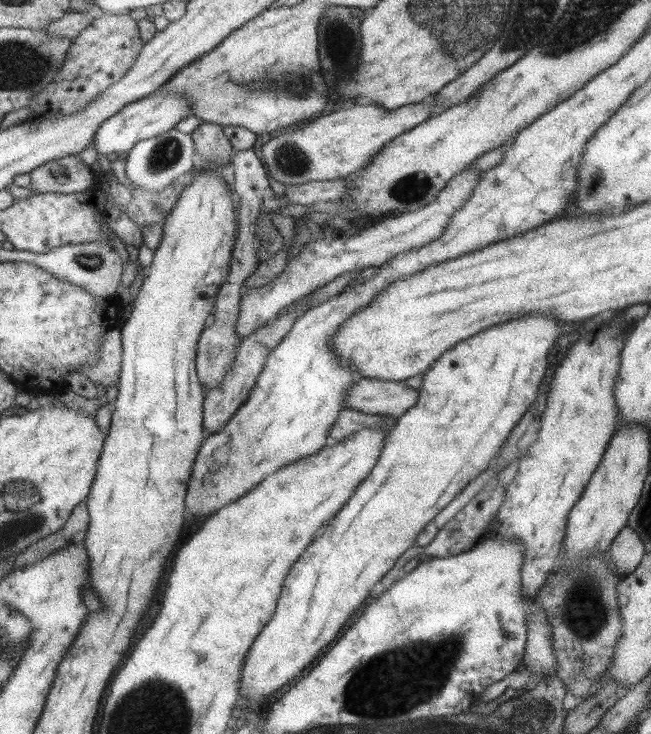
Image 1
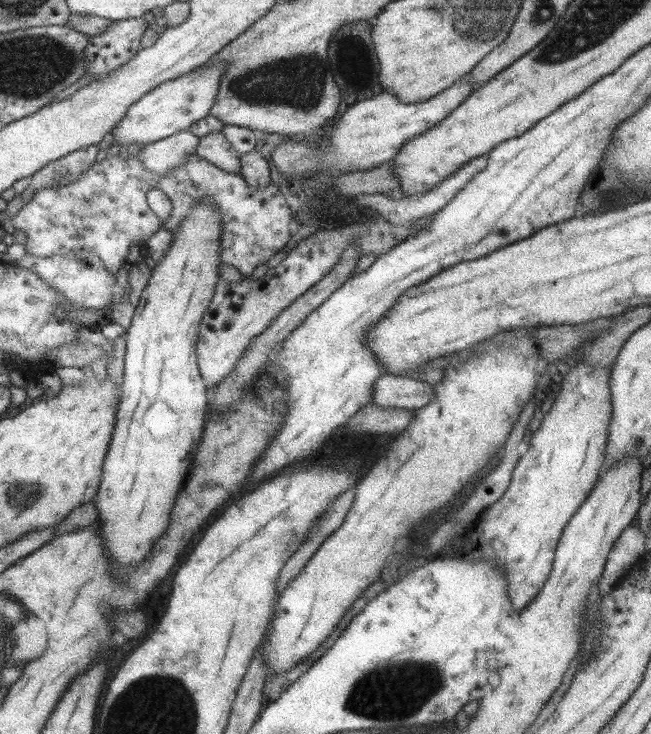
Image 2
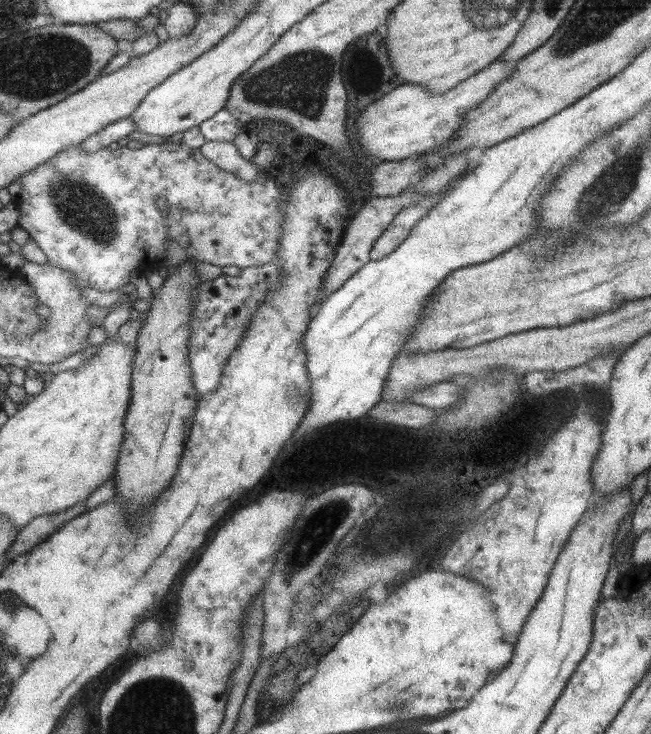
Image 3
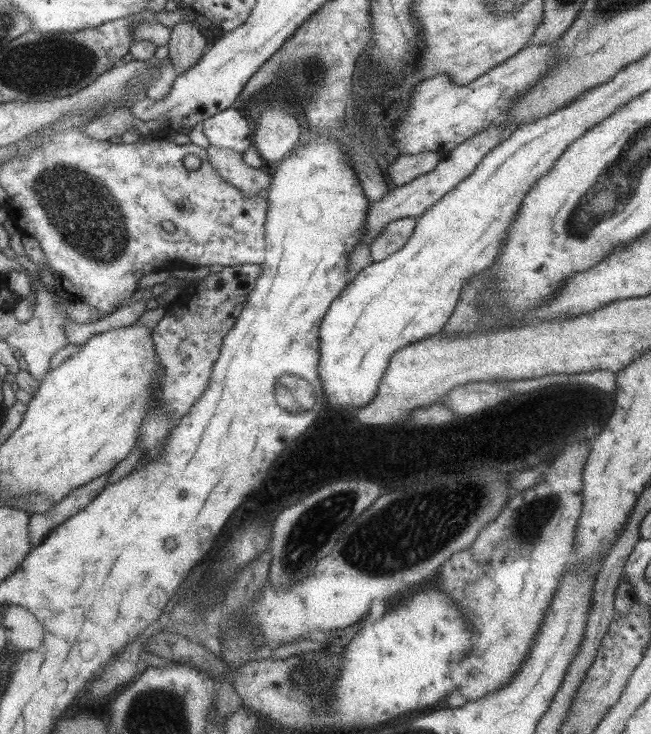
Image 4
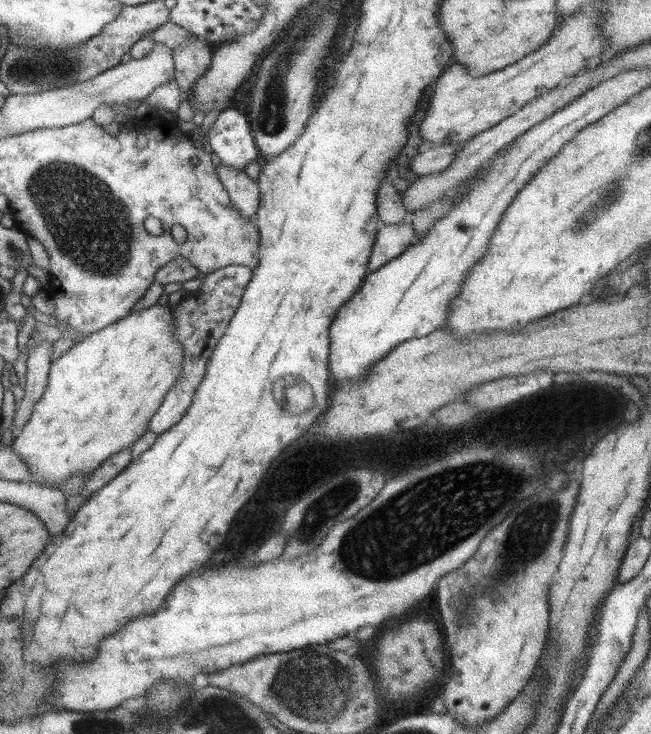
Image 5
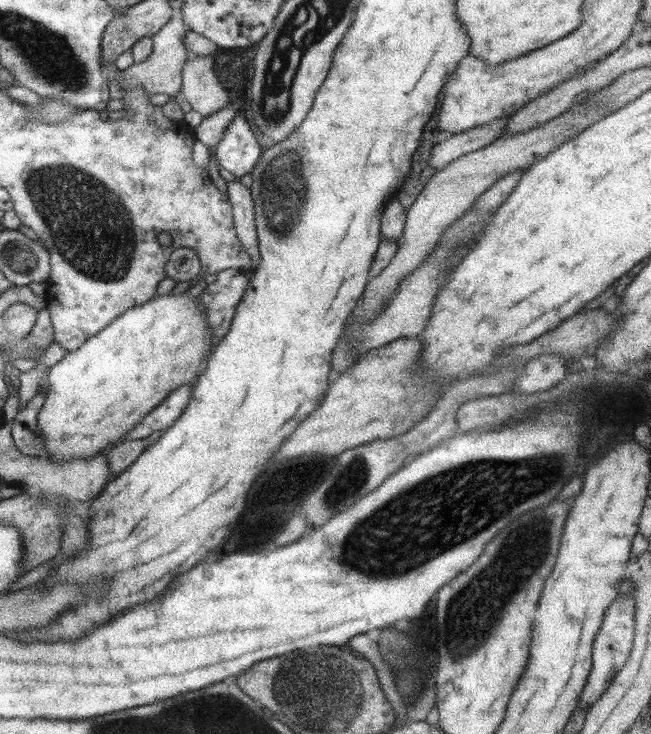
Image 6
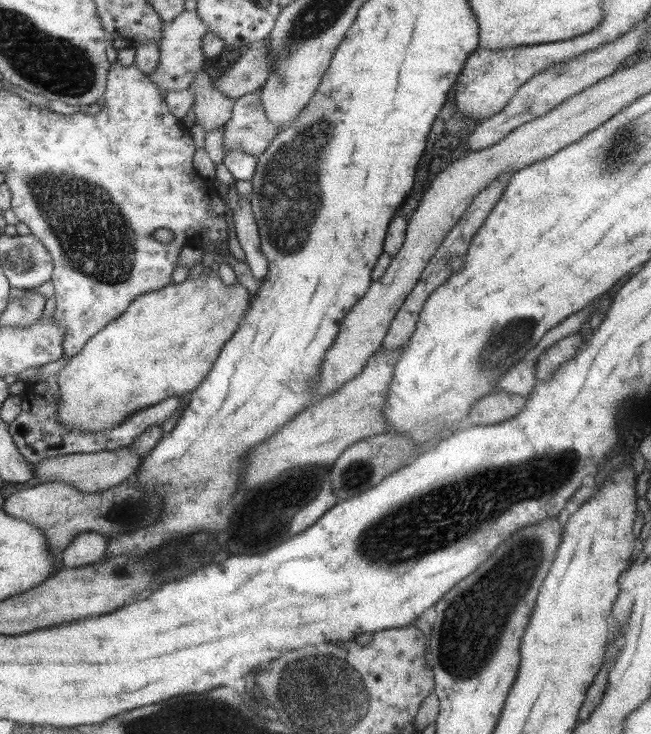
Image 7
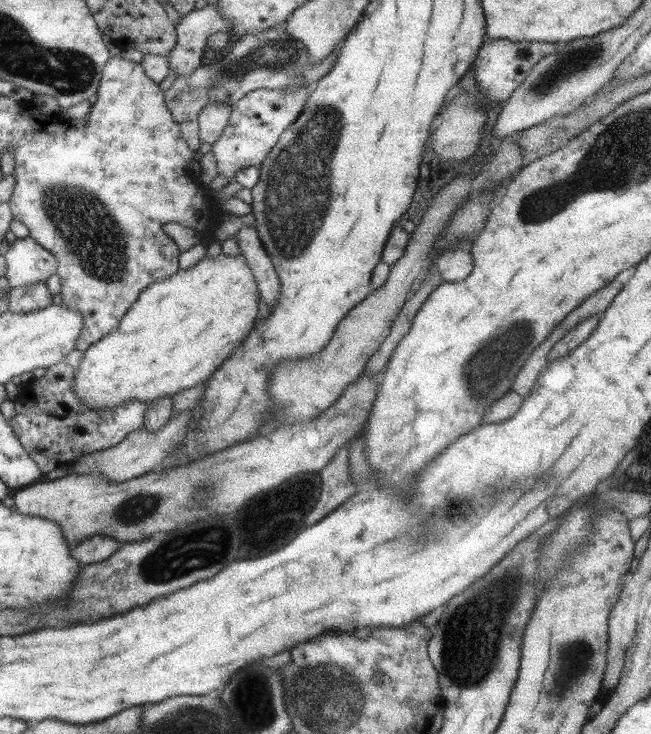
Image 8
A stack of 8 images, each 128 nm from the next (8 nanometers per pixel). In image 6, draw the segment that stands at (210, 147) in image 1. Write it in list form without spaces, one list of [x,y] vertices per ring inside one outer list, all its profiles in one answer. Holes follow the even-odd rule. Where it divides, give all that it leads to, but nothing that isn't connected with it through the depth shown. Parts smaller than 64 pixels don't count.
[[[238,179],[228,184],[228,201],[233,209],[234,226],[239,242],[245,252],[252,258],[255,270],[260,264],[259,241],[255,225],[255,207],[251,191],[243,186]]]

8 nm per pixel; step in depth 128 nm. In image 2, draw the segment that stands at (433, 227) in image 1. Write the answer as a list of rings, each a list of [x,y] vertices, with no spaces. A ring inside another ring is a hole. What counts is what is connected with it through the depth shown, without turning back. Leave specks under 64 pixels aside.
[[[436,214],[418,218],[412,226],[392,224],[380,217],[366,224],[347,225],[340,230],[326,230],[321,227],[314,236],[308,236],[296,244],[281,263],[268,269],[261,278],[244,277],[241,282],[229,282],[220,278],[198,329],[197,360],[204,382],[216,387],[216,384],[232,374],[236,364],[244,358],[251,340],[262,334],[284,309],[291,306],[312,285],[324,279],[334,264],[338,263],[348,243],[356,241],[360,245],[360,256],[374,253],[378,258],[408,236],[423,230],[434,219],[434,215]]]

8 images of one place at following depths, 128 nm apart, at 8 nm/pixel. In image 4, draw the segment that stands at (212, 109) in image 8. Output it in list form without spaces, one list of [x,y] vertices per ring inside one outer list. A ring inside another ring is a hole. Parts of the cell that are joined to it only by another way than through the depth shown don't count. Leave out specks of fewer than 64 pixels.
[[[178,22],[172,26],[170,34],[169,57],[179,73],[186,72],[196,64],[210,45],[210,40],[192,22]]]

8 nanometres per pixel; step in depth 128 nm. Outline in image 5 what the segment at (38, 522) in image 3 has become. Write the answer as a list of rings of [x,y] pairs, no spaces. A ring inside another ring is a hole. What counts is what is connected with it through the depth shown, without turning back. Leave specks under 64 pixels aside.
[[[132,447],[112,455],[92,472],[84,490],[77,496],[66,495],[66,511],[76,511],[90,495],[100,490],[108,481],[118,476],[132,461]]]

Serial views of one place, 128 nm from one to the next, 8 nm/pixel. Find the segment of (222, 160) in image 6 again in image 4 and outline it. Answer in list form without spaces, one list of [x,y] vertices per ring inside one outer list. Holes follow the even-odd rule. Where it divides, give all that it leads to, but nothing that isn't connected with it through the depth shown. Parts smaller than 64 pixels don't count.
[[[234,106],[203,121],[203,133],[212,146],[228,148],[241,155],[253,144],[250,122]]]

